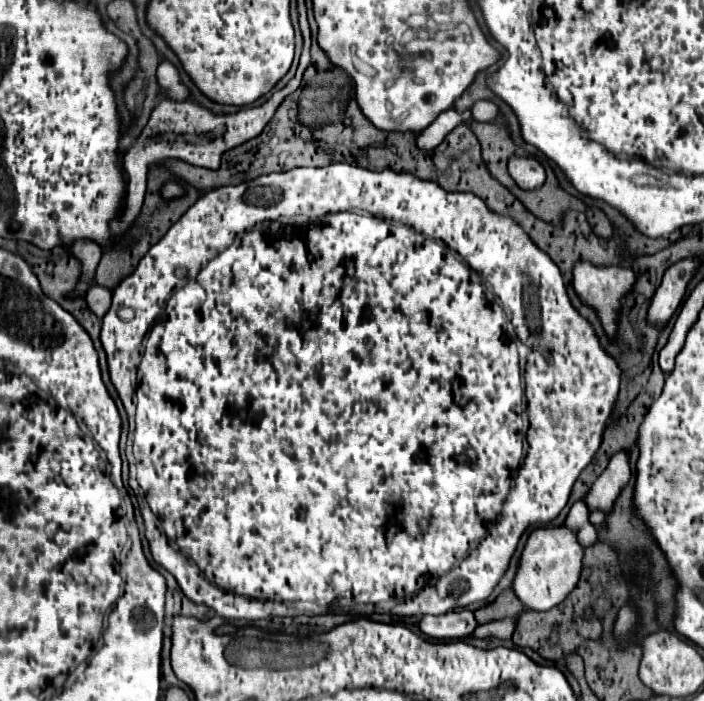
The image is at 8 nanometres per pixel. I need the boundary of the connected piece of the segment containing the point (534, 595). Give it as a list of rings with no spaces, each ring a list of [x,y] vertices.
[[[566,526],[538,528],[530,534],[520,558],[520,568],[514,578],[514,592],[530,610],[550,610],[558,606],[576,586],[582,568],[582,546],[576,540],[576,532]]]

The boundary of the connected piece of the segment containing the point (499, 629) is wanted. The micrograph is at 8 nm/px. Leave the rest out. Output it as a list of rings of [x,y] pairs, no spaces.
[[[516,618],[494,620],[494,622],[488,622],[488,624],[480,624],[480,626],[474,630],[474,636],[476,636],[476,638],[496,636],[496,638],[502,638],[502,640],[510,640],[510,638],[512,638],[512,632],[514,632],[514,626],[516,626]]]

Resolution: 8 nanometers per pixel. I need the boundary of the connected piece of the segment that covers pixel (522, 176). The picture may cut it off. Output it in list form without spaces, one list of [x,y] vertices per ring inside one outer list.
[[[512,156],[508,160],[508,172],[520,188],[532,190],[532,188],[538,188],[544,184],[544,168],[540,166],[540,162],[532,160],[532,158]]]

